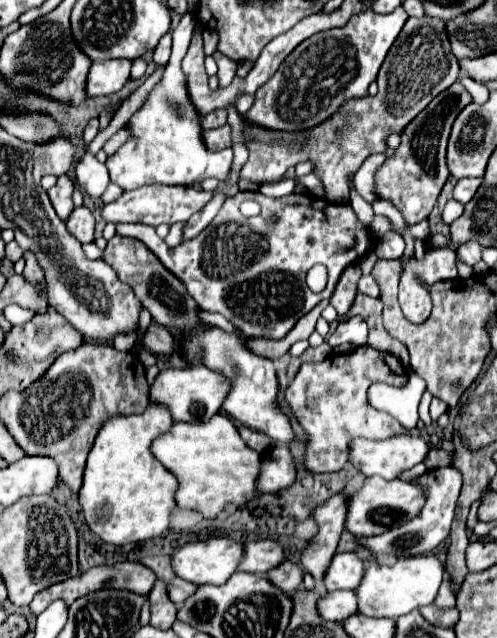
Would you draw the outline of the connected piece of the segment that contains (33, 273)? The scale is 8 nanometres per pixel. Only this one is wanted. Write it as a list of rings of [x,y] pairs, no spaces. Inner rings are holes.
[[[24,254],[24,260],[26,260],[26,268],[24,268],[22,276],[24,276],[24,278],[28,278],[28,282],[30,282],[32,286],[36,286],[36,284],[44,282],[44,278],[42,278],[42,270],[38,268],[38,262],[34,262],[34,256]]]

